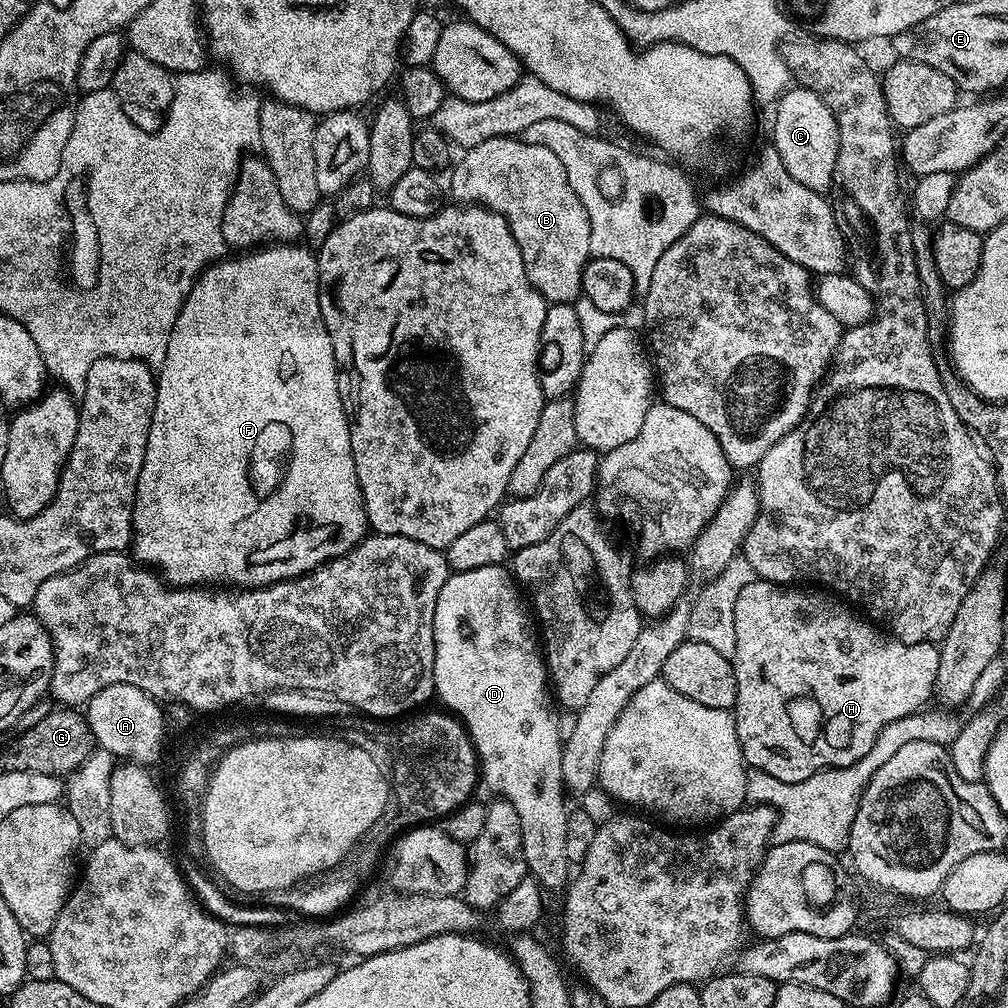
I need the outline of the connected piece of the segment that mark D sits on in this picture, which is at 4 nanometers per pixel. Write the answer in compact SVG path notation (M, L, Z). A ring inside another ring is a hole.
M504 564L482 566L478 570L452 572L449 575L447 582L442 586L442 594L438 594L438 602L434 606L434 682L436 683L434 692L438 700L440 696L441 702L445 704L441 705L468 729L468 736L476 747L478 768L482 773L483 783L485 780L488 784L496 784L497 790L500 791L497 793L514 806L522 830L522 850L528 863L529 873L545 889L560 887L560 889L563 889L570 880L570 872L568 876L570 861L566 858L566 818L569 809L564 808L564 771L566 771L563 754L564 745L562 743L562 733L560 734L560 720L556 717L557 705L550 695L548 665L545 653L542 651L541 641L538 639L538 628L526 604L526 609L524 609L524 604L520 601L519 591L521 592L521 589L518 587L515 575Z

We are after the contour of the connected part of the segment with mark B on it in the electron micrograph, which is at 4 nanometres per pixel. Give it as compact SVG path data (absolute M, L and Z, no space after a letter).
M495 136L486 142L478 142L478 146L467 149L463 153L464 157L456 164L456 169L452 172L452 196L453 201L464 206L479 206L488 208L492 212L502 214L514 234L514 242L518 242L518 250L522 250L522 262L526 266L526 274L530 282L544 296L549 304L572 304L582 296L582 274L588 264L592 251L590 250L590 218L586 214L586 206L578 202L578 194L570 187L570 178L566 178L566 170L562 170L562 162L554 154L554 150L546 150L546 146L534 146L522 138L515 136Z

